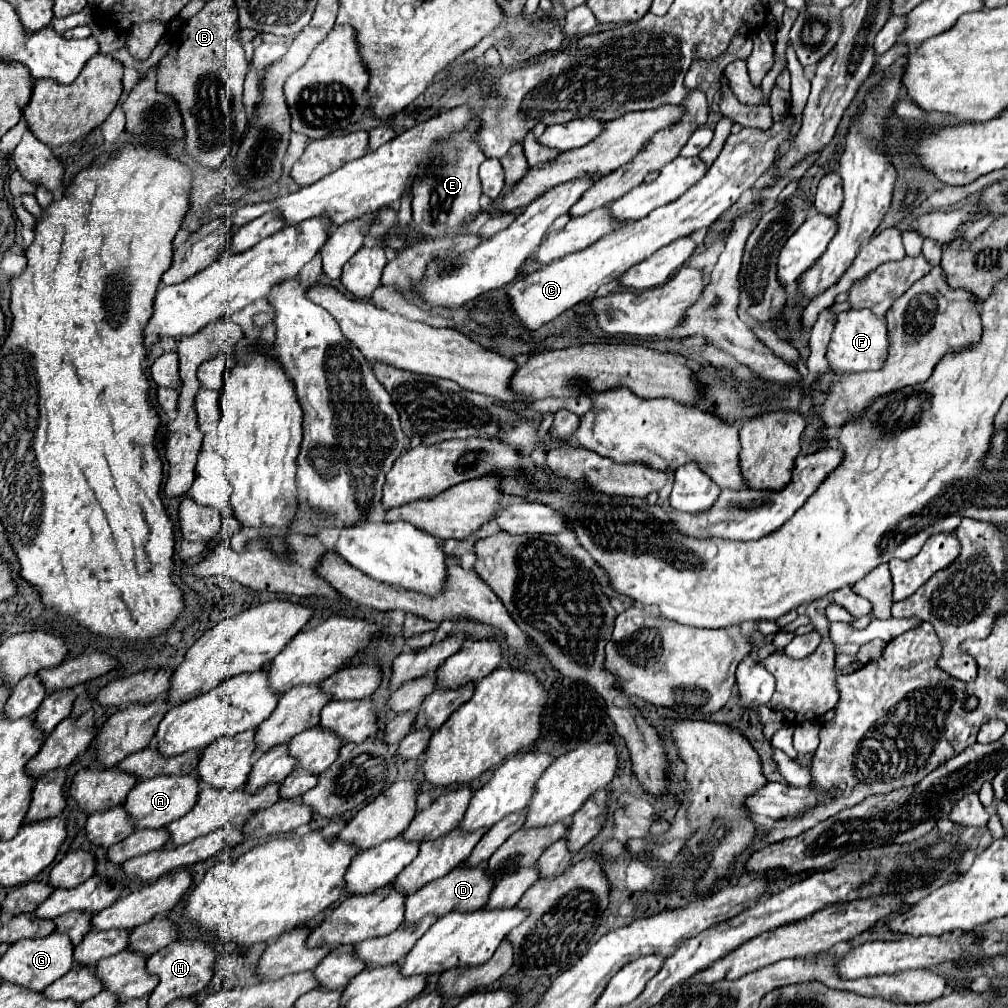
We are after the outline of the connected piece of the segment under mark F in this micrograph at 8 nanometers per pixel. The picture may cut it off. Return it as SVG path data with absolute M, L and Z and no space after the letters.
M851 309L837 315L825 357L833 371L841 371L841 373L873 371L881 367L881 363L885 363L887 347L889 347L889 337L887 337L885 321L873 315L873 311L869 309Z

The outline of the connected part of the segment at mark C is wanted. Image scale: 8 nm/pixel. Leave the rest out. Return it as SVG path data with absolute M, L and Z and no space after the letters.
M787 115L783 123L775 123L769 131L741 129L737 135L729 135L713 167L689 191L685 191L685 195L681 195L673 203L657 207L639 221L625 223L617 231L595 241L593 245L577 253L569 253L511 283L505 289L505 295L511 311L515 313L515 319L527 331L537 331L579 301L591 299L601 285L615 281L617 275L623 275L629 267L651 257L657 249L673 243L675 239L687 237L701 227L709 227L741 197L743 191L751 189L771 169L777 149L789 139L789 129L791 119Z

